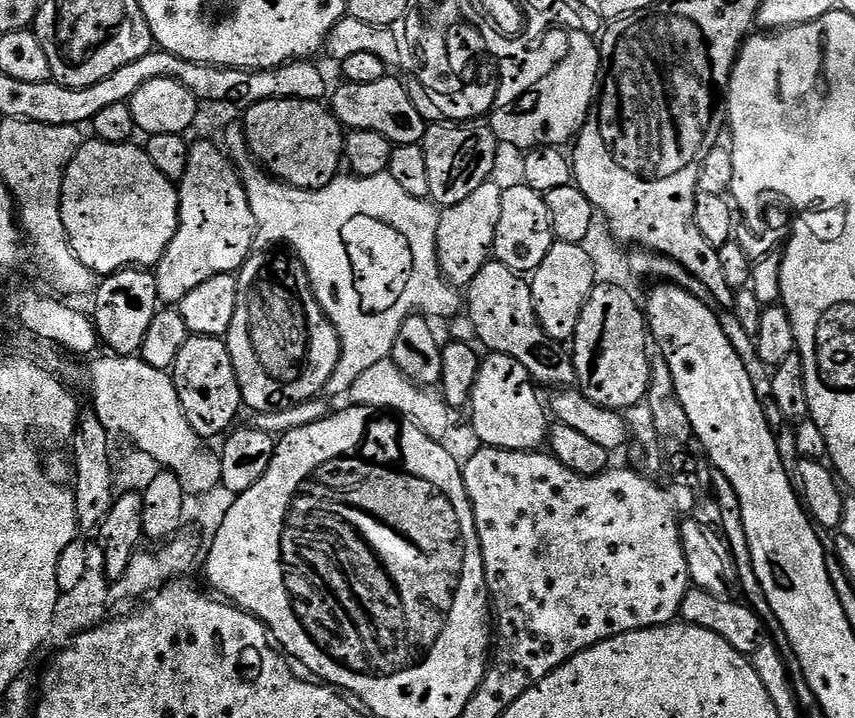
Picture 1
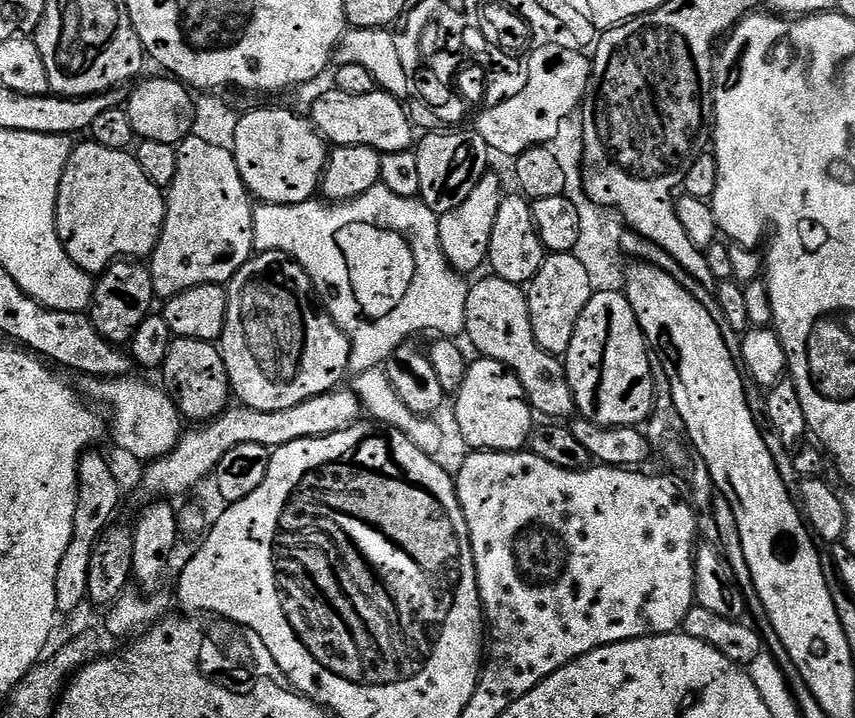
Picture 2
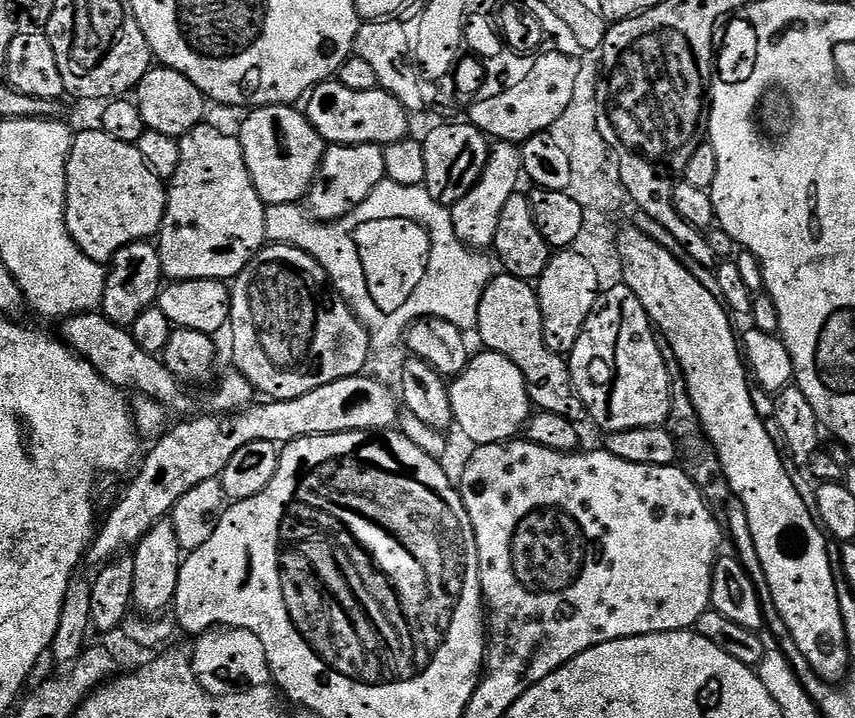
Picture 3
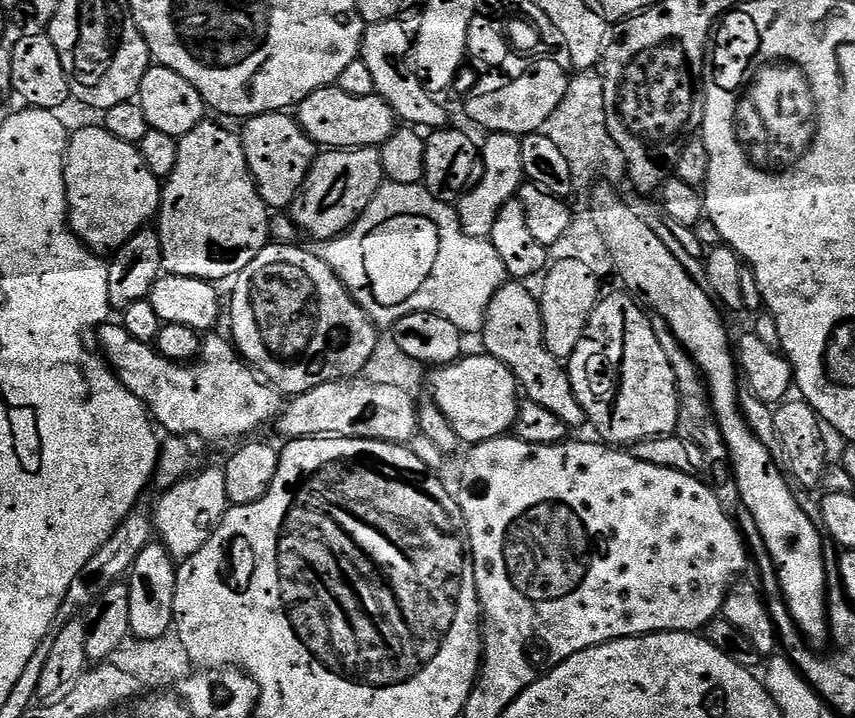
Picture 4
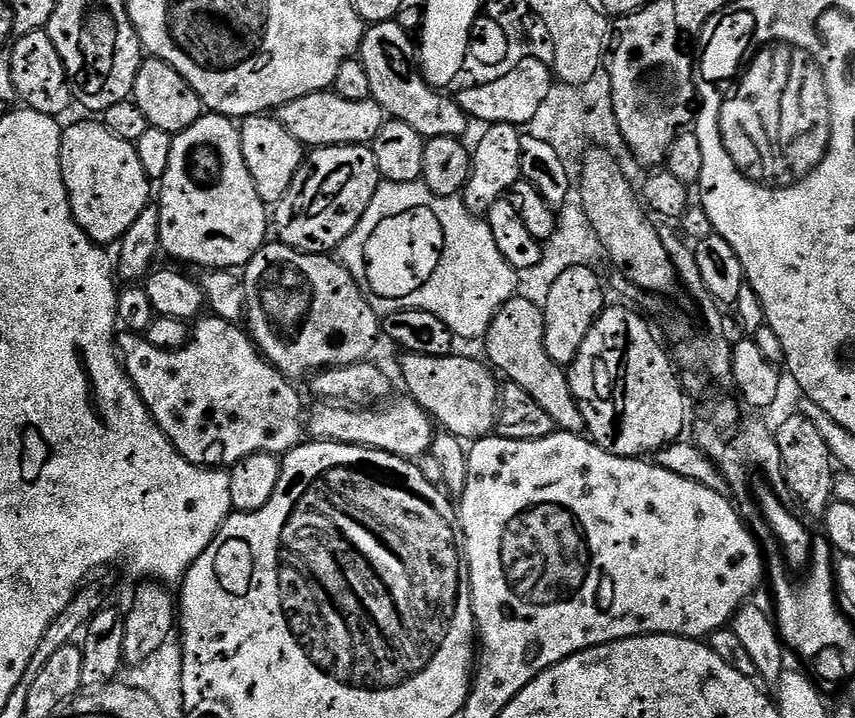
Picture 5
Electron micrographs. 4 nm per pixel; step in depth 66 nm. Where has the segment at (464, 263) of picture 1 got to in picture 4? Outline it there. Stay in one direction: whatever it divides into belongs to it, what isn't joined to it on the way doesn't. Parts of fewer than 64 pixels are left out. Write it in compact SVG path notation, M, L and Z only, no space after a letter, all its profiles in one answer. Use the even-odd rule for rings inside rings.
M493 132L483 138L485 140L484 144L482 140L482 171L455 205L462 230L467 236L479 240L491 237L498 210L502 210L502 206L506 206L506 202L510 202L519 193L520 185L526 180L522 166L521 137Z

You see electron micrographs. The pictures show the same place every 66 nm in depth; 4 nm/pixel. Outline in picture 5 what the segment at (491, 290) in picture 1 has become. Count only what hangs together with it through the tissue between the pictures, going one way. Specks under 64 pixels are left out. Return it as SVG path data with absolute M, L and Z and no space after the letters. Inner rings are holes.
M527 295L513 296L496 311L496 317L488 327L486 343L491 367L497 373L505 372L511 383L522 386L522 390L526 390L530 398L534 398L534 402L538 402L538 406L542 406L542 410L554 418L557 429L577 434L585 431L580 403L570 390L567 371L546 354L544 313L540 306L528 300Z

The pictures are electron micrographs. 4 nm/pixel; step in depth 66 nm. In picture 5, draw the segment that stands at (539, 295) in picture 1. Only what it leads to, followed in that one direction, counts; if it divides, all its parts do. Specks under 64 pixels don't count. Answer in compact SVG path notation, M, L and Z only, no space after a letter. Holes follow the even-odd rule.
M595 267L566 269L558 276L558 280L550 286L544 313L544 345L546 354L555 364L570 366L576 361L578 350L582 350L582 342L586 342L586 334L590 334L590 326L600 317L606 307L606 288Z

